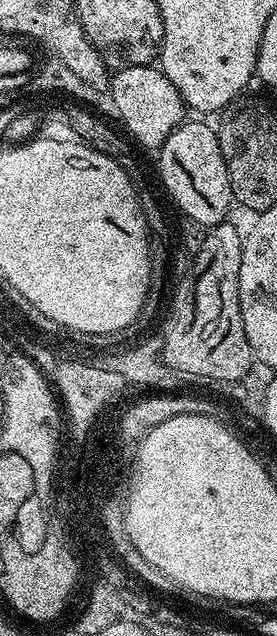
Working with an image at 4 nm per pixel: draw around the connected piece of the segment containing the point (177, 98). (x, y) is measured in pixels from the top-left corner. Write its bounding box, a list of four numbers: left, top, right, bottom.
[110,64,186,151]

